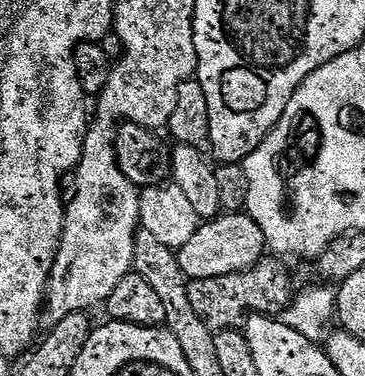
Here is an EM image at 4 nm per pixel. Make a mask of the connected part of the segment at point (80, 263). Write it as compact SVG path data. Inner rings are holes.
M88 133L83 139L83 152L74 167L75 195L66 203L63 212L63 239L59 241L59 253L47 280L45 295L45 318L52 325L57 324L71 313L90 311L90 306L102 307L113 292L119 278L133 270L135 235L140 229L140 191L127 178L127 171L121 169L115 158L114 145L103 134Z

